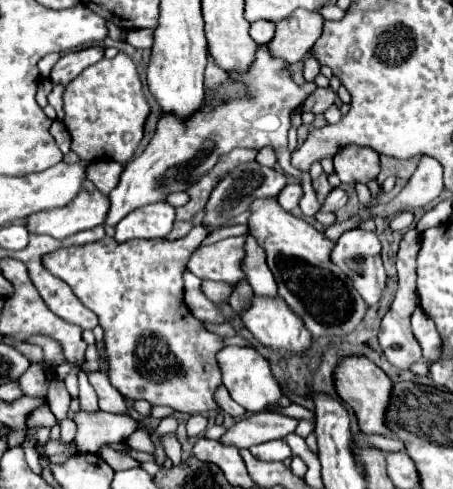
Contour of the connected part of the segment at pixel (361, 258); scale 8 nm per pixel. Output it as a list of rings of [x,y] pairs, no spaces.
[[[349,230],[349,232],[345,232],[337,240],[331,258],[353,280],[355,290],[363,296],[363,300],[369,306],[373,306],[373,304],[379,302],[381,292],[385,288],[387,274],[385,274],[385,268],[383,268],[383,262],[381,262],[381,244],[379,244],[375,232],[365,232],[365,230]]]

